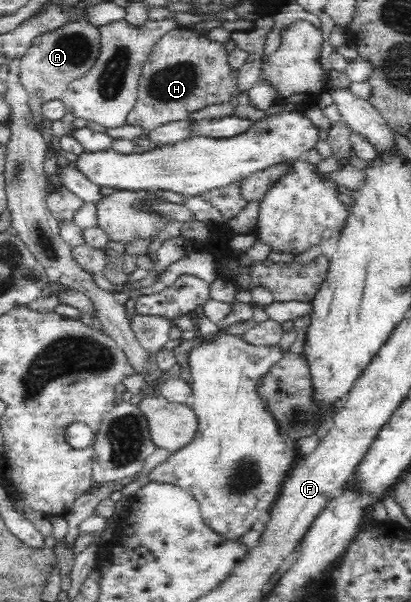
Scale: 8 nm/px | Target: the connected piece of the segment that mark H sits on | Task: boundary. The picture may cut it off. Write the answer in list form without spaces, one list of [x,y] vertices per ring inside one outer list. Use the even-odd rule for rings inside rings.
[[[176,28],[155,42],[151,51],[141,67],[141,79],[134,108],[127,114],[129,125],[139,125],[148,132],[163,124],[185,120],[189,113],[199,111],[208,105],[229,102],[237,95],[236,83],[239,71],[231,69],[224,45],[211,41],[205,33],[199,35],[193,29]]]

